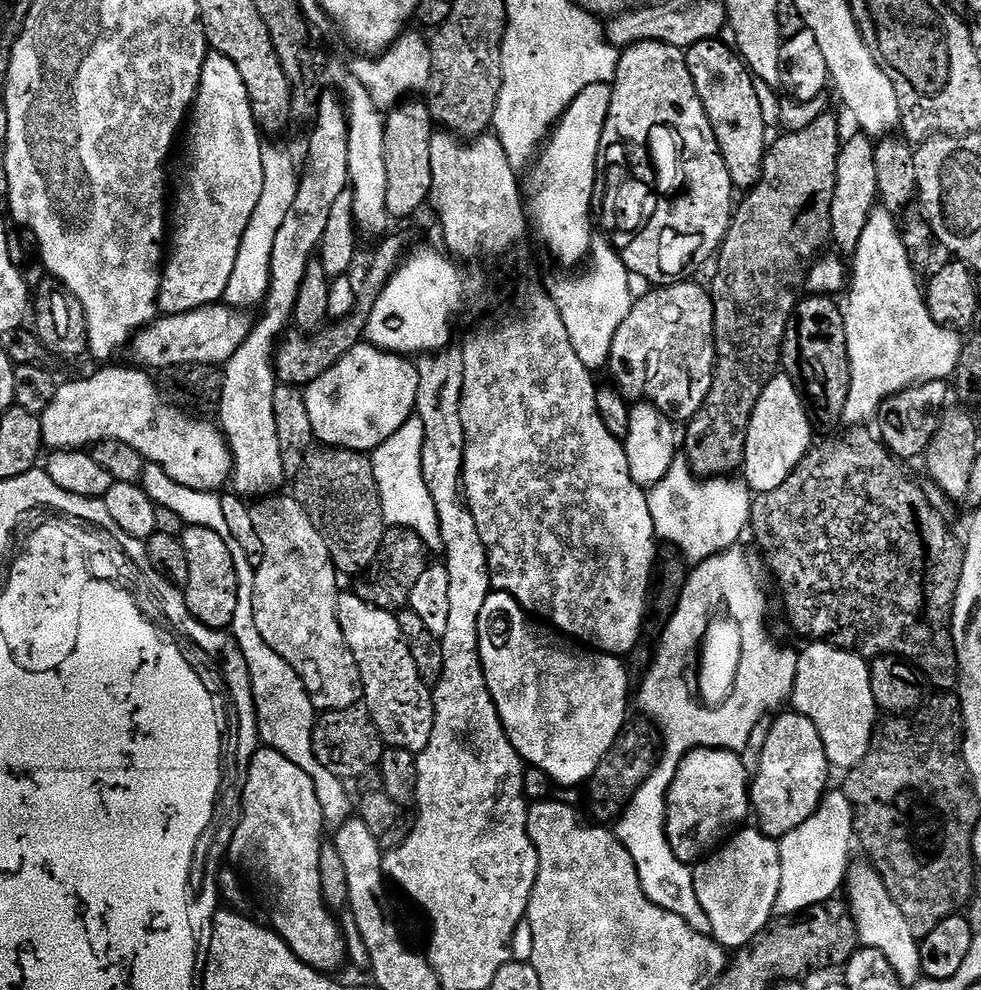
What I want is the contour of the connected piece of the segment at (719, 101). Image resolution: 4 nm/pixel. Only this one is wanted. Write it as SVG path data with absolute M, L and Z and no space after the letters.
M723 39L703 40L693 48L687 49L690 78L694 78L694 90L698 90L698 98L710 118L710 126L714 130L714 138L720 147L722 158L726 162L726 170L730 170L732 187L736 190L747 190L760 181L764 156L770 147L770 129L762 118L762 102L758 102L758 84L747 64L740 59L735 47L723 44Z

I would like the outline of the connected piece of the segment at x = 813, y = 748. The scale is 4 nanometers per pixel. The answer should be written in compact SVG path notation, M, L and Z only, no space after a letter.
M788 710L785 716L776 716L763 747L762 762L750 784L750 808L760 831L765 836L781 838L806 822L829 791L828 772L826 746L822 746L814 722L795 710Z

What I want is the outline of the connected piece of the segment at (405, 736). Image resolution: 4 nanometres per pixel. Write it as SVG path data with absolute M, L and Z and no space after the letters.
M344 594L338 602L338 620L342 626L342 634L358 662L360 681L364 683L362 700L378 726L380 737L383 738L385 745L420 753L430 742L436 711L432 705L432 692L429 685L425 684L418 674L414 654L410 654L410 646L400 629L397 613L387 612L378 606L370 606L358 595Z

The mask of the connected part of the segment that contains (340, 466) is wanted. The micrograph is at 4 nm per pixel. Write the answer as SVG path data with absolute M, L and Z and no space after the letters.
M313 447L306 462L302 462L294 484L296 501L304 507L318 534L322 534L337 573L341 577L363 576L380 553L386 531L371 455L349 448Z

